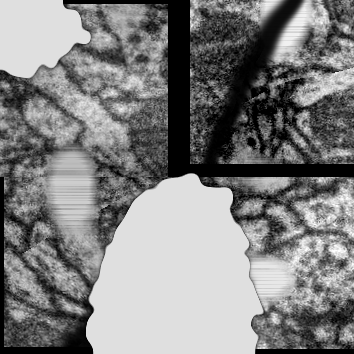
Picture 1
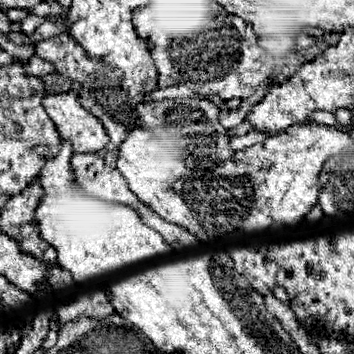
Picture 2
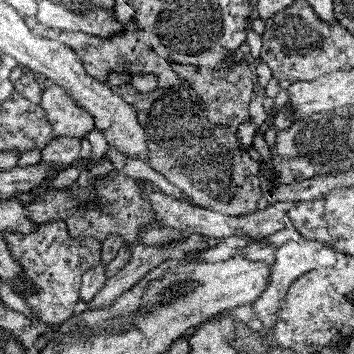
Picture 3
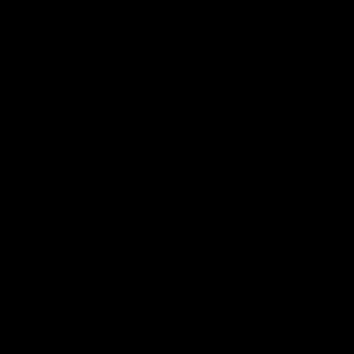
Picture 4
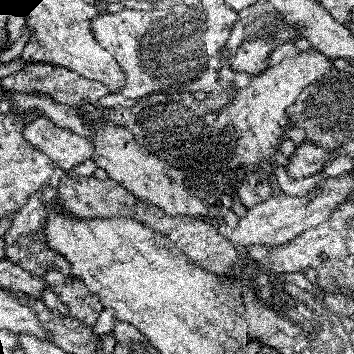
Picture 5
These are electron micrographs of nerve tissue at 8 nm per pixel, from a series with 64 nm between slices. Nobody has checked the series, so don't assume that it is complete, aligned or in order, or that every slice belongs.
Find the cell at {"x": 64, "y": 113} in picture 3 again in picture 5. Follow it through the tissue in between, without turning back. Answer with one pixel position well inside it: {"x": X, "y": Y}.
{"x": 67, "y": 151}

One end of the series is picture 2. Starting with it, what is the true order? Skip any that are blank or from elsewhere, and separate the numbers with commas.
2, 5, 1, 3

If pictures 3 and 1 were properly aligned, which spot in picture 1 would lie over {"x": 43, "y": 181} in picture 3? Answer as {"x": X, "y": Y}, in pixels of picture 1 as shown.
{"x": 35, "y": 177}

